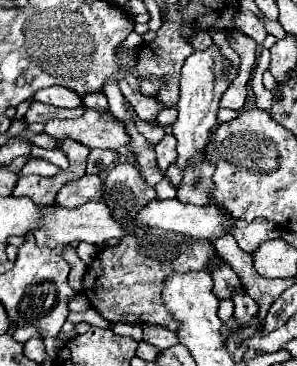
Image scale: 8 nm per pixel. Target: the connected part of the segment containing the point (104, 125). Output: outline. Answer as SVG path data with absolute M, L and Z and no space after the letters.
M90 110L76 120L56 120L48 122L44 128L52 138L74 138L88 148L120 148L132 142L126 122L118 120L110 110Z

